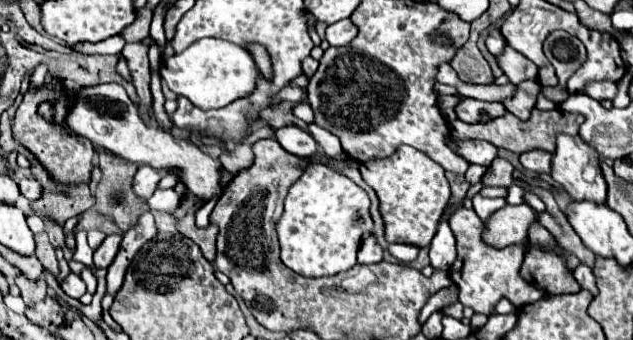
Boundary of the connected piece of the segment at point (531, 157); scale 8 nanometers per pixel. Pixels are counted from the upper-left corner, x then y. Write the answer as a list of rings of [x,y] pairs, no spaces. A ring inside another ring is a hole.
[[[529,150],[521,154],[521,164],[525,170],[535,172],[535,174],[549,174],[551,170],[551,154],[543,152],[543,150]]]

